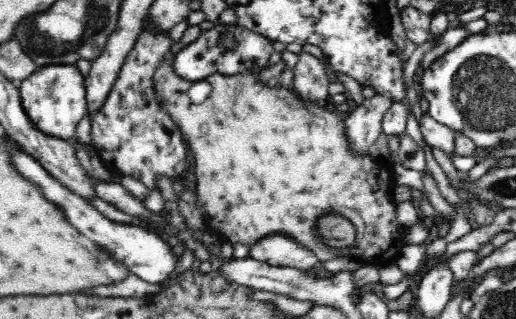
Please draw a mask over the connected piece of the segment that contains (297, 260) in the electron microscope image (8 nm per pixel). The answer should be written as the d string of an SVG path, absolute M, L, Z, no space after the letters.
M273 234L250 246L250 259L272 265L272 267L289 267L309 273L318 263L317 257L304 249L293 238L283 234Z

